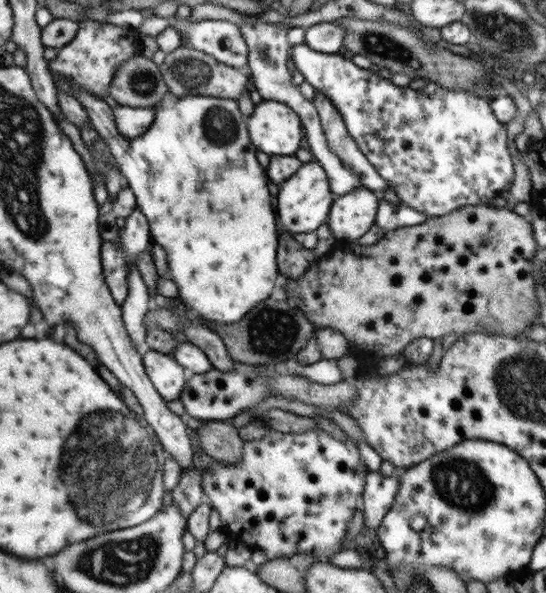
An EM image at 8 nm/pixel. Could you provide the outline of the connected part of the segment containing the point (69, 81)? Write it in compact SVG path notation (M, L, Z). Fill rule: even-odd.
M90 18L79 21L76 37L58 49L57 57L47 62L58 91L70 94L70 88L80 88L103 99L110 92L116 70L137 52L140 33L130 27L118 27Z

